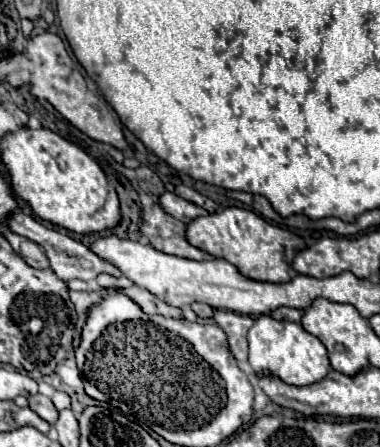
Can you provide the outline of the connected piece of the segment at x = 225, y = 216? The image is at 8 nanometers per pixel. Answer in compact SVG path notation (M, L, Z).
M226 208L220 214L192 220L186 226L186 240L216 258L228 260L242 276L254 278L258 282L288 282L288 270L294 256L300 248L306 248L306 244L296 234L272 226L252 210L244 208Z

